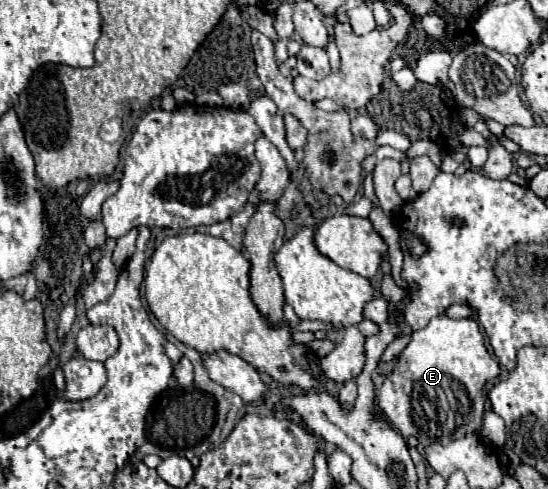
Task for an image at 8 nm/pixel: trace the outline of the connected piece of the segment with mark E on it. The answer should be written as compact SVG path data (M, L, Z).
M437 316L425 328L411 334L411 342L405 346L393 372L385 378L383 386L379 388L377 406L379 412L391 422L389 426L395 428L403 438L417 436L417 440L423 446L429 446L433 442L449 444L451 440L457 440L457 436L465 436L467 430L477 432L481 428L485 414L483 388L487 382L495 380L499 372L499 364L489 356L479 324L473 318L453 320L447 316Z

